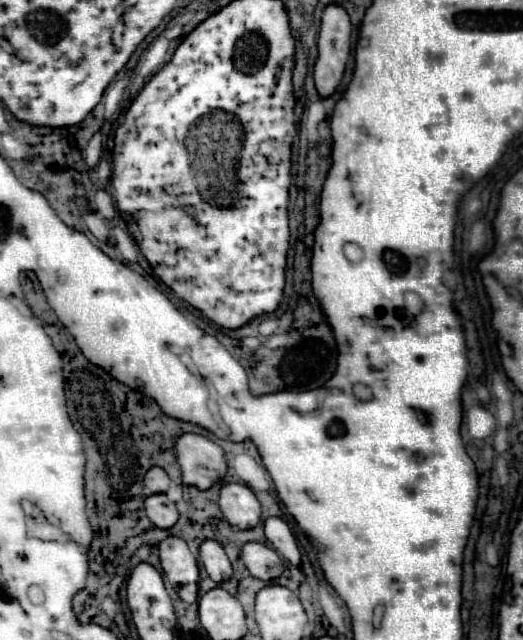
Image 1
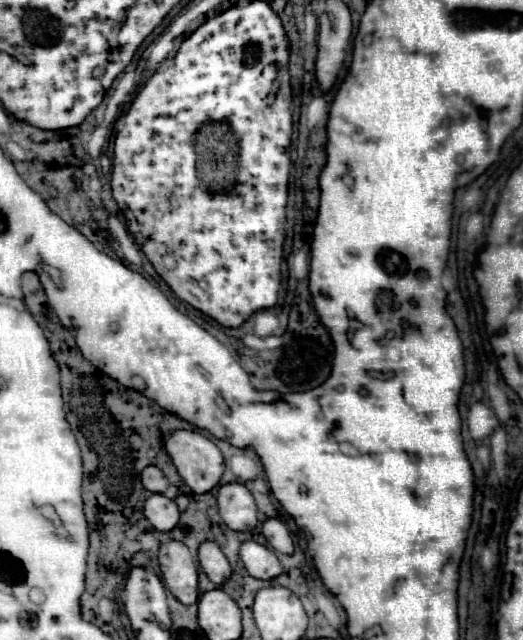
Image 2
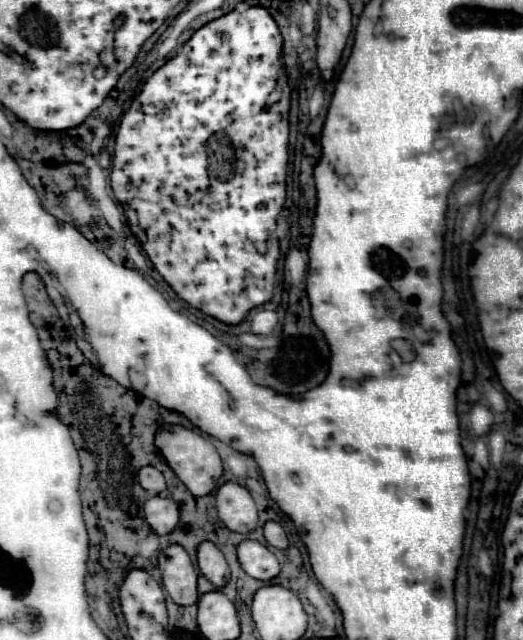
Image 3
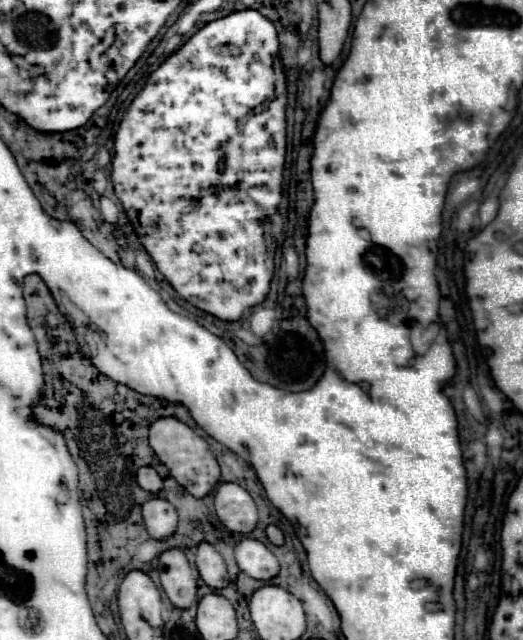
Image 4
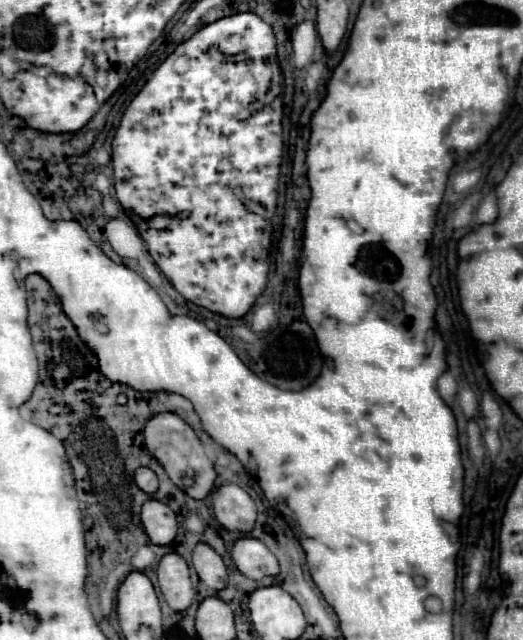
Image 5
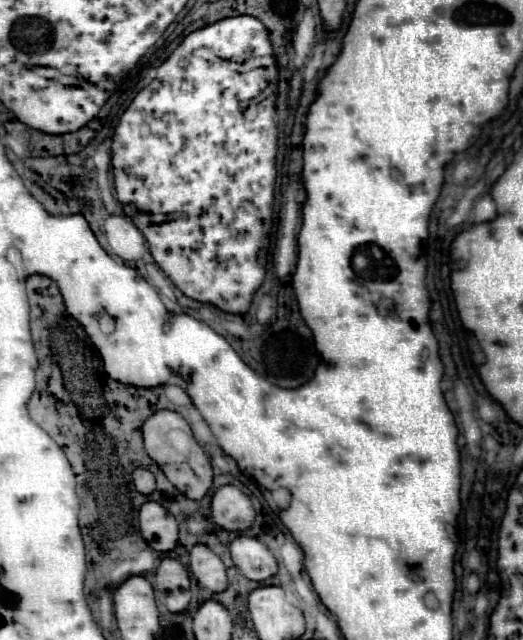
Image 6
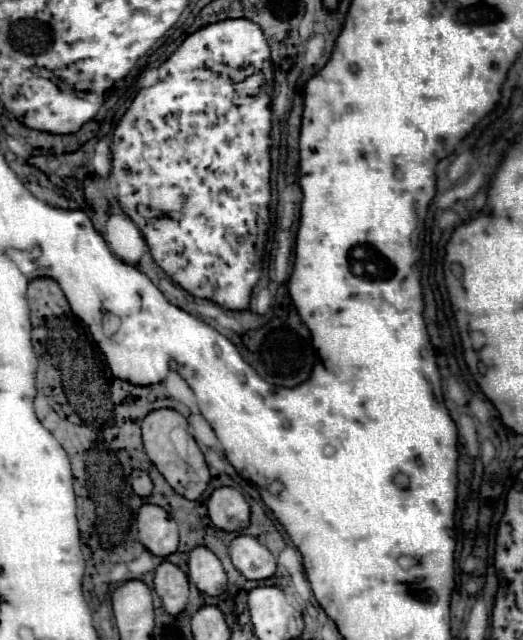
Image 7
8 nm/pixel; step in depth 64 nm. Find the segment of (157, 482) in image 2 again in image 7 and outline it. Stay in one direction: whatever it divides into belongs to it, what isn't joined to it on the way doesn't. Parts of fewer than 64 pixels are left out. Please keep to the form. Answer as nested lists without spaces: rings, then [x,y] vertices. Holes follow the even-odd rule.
[[[134,470],[132,472],[132,488],[134,488],[134,492],[138,494],[138,496],[150,496],[150,492],[152,492],[152,480],[150,480],[150,476],[148,476],[148,472],[144,472],[144,470]]]

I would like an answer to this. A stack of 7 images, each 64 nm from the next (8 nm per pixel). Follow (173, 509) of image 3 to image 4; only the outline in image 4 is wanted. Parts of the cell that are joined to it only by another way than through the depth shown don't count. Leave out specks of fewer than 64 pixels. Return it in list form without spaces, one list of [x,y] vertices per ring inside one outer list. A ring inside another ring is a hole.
[[[152,498],[142,506],[142,516],[152,538],[172,536],[178,524],[176,508],[164,498]]]

